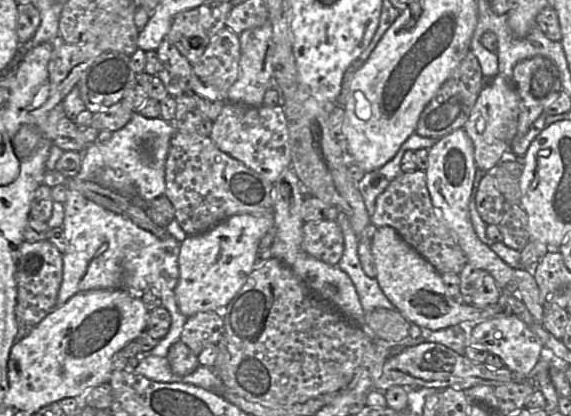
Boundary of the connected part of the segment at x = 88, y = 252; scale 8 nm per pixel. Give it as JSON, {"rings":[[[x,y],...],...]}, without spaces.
{"rings":[[[68,189],[63,205],[61,227],[65,234],[66,250],[62,254],[63,276],[56,306],[61,306],[79,292],[91,289],[121,289],[131,294],[152,292],[169,312],[171,324],[167,334],[149,354],[166,357],[170,347],[180,341],[187,320],[177,305],[175,287],[179,280],[180,243],[188,235],[174,218],[165,228],[170,236],[160,240],[129,218],[105,209],[74,189]]]}

